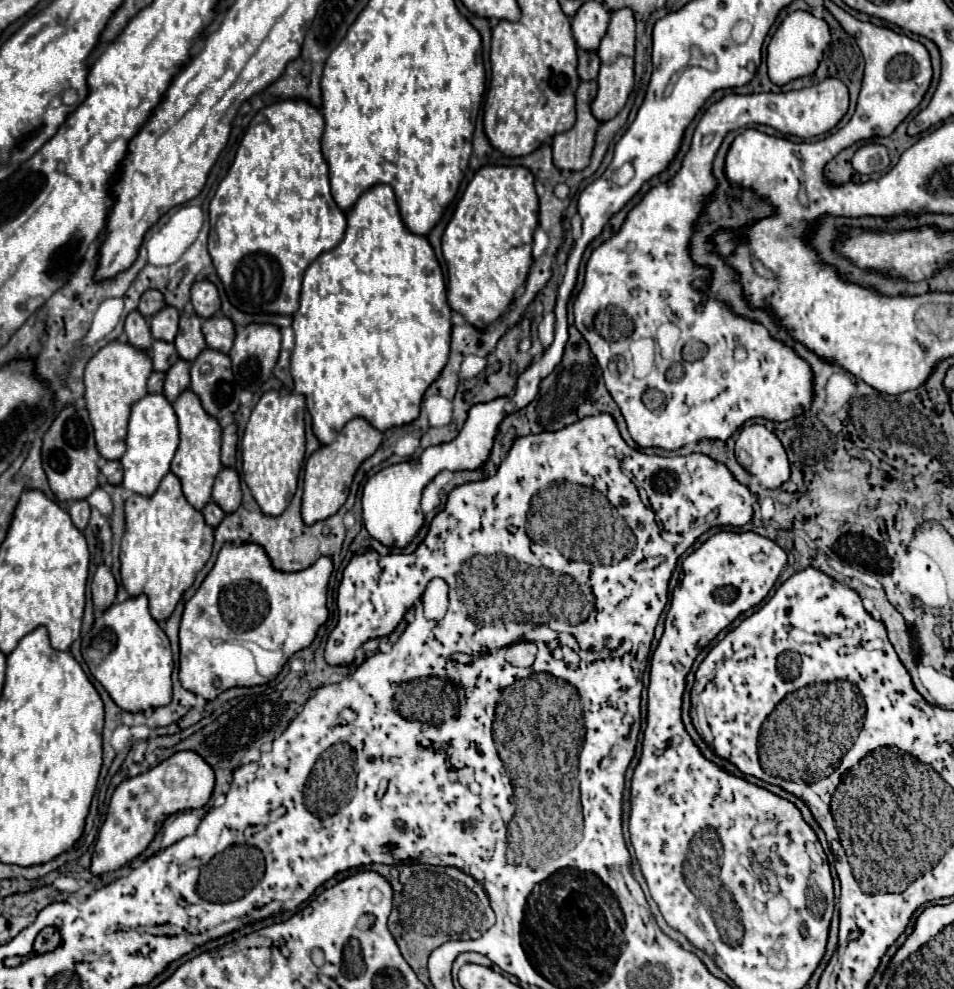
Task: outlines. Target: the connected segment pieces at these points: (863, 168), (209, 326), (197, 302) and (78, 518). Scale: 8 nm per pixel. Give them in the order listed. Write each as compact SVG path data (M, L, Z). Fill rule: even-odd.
M871 143L871 145L859 147L857 153L853 155L851 163L853 163L855 171L859 171L859 173L877 173L877 171L887 169L889 155L887 155L885 147Z
M215 315L215 317L203 321L203 335L205 335L207 347L229 353L229 349L233 347L233 341L235 341L235 325L229 317Z
M195 281L191 287L191 301L195 307L195 313L201 317L211 317L221 309L221 299L219 299L219 291L217 287L207 281Z
M85 499L73 501L73 503L71 503L71 509L69 509L69 515L71 515L75 527L83 531L85 525L87 525L87 521L89 521L89 503L87 503Z

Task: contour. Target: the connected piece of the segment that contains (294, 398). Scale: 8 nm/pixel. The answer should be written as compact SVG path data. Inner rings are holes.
M267 391L255 405L241 439L243 475L265 515L281 515L297 491L305 457L305 397L299 393Z

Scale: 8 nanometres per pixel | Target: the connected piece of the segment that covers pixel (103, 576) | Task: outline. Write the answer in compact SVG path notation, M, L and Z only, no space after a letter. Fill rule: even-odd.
M101 563L97 567L97 571L93 575L93 583L91 583L91 595L93 595L95 607L97 609L111 607L111 603L115 601L115 593L117 593L117 583L111 573L111 567Z

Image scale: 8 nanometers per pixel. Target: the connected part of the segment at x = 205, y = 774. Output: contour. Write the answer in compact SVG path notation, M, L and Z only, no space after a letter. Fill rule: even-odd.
M193 751L175 753L169 759L161 761L159 765L151 767L149 771L125 779L111 797L107 819L99 831L91 855L89 871L93 875L103 875L135 859L139 853L143 853L149 847L155 833L161 829L163 821L169 815L177 811L203 807L211 797L213 785L215 785L213 769Z

